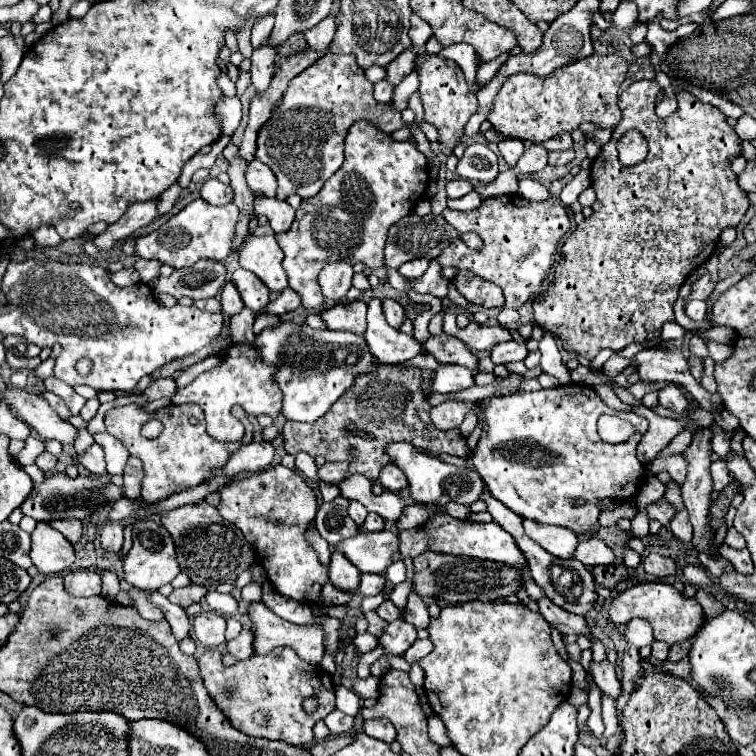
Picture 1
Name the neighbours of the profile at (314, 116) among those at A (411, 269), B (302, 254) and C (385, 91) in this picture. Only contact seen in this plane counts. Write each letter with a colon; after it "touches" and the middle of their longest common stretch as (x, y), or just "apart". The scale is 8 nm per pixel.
A: apart
B: touches (343, 151)
C: touches (375, 99)

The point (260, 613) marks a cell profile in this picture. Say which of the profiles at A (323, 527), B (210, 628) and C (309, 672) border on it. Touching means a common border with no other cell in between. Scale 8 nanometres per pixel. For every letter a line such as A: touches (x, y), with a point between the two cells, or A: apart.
A: apart
B: apart
C: touches (294, 651)

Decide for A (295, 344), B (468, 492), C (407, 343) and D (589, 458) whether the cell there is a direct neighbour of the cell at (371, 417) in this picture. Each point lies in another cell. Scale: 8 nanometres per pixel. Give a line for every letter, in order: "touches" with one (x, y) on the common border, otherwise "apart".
A: touches (336, 400)
B: touches (397, 441)
C: touches (389, 364)
D: touches (437, 427)

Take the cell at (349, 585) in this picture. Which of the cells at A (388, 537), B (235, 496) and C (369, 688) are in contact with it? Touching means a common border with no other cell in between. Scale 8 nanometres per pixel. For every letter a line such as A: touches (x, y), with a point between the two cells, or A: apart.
A: touches (347, 559)
B: touches (328, 575)
C: apart

